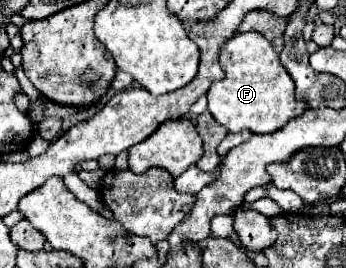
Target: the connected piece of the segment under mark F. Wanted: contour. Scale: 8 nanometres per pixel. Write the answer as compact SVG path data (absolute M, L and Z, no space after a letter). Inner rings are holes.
M261 33L233 35L227 43L223 43L219 61L225 77L209 87L207 109L229 133L239 133L243 129L253 133L273 133L289 119L295 119L305 111L305 105L295 99L295 85L291 75L285 71L279 55Z

